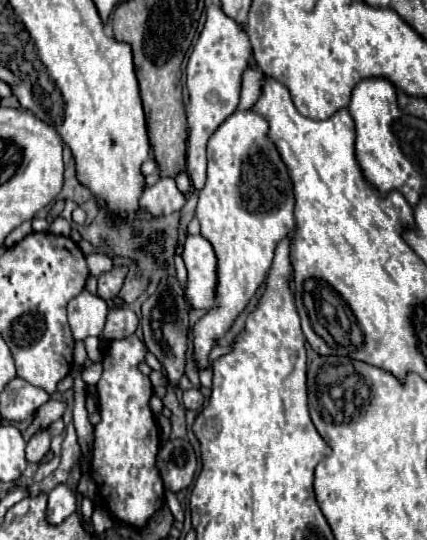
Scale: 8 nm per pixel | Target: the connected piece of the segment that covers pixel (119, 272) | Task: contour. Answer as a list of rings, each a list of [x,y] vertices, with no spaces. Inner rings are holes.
[[[113,267],[113,271],[109,273],[103,273],[99,277],[99,289],[97,289],[97,295],[99,297],[117,297],[121,285],[123,285],[123,279],[125,279],[125,267]]]

